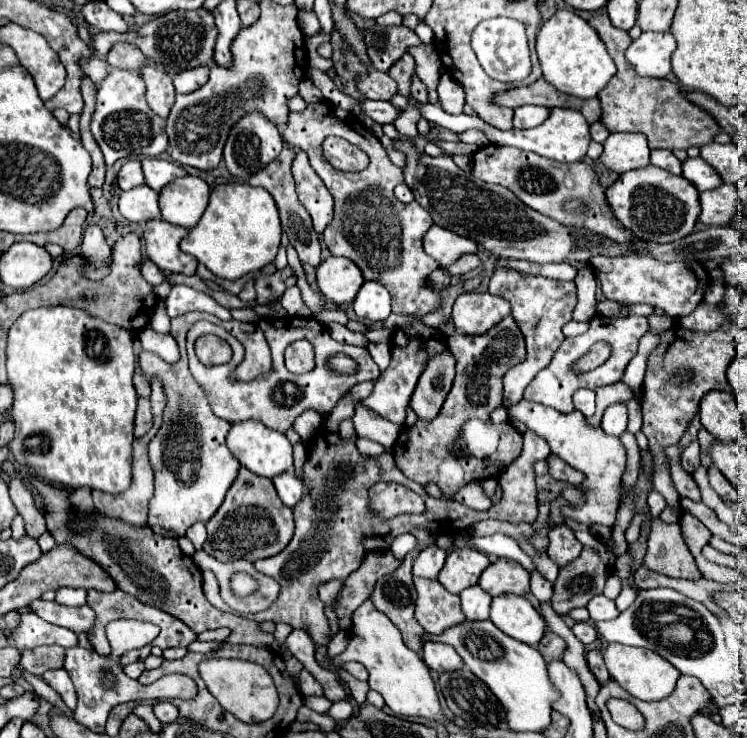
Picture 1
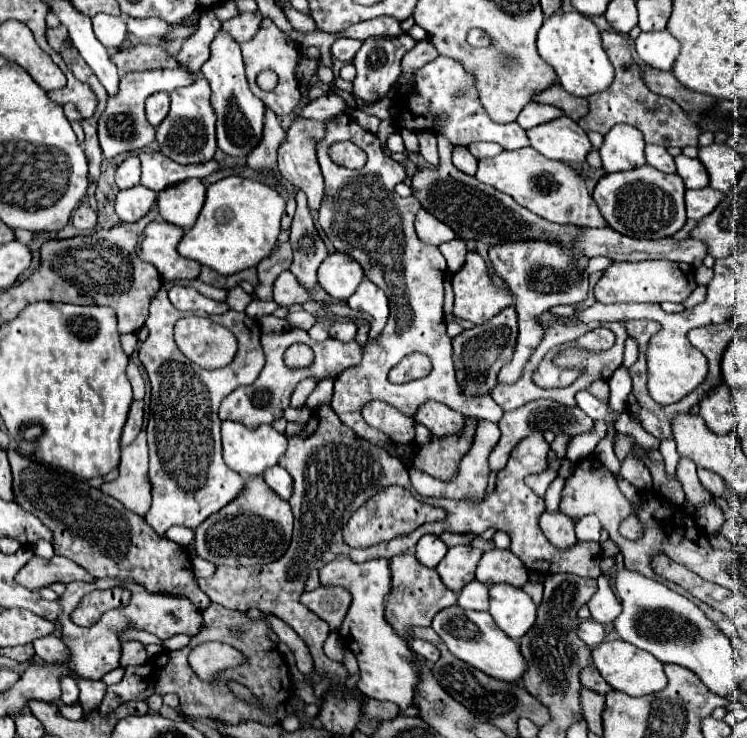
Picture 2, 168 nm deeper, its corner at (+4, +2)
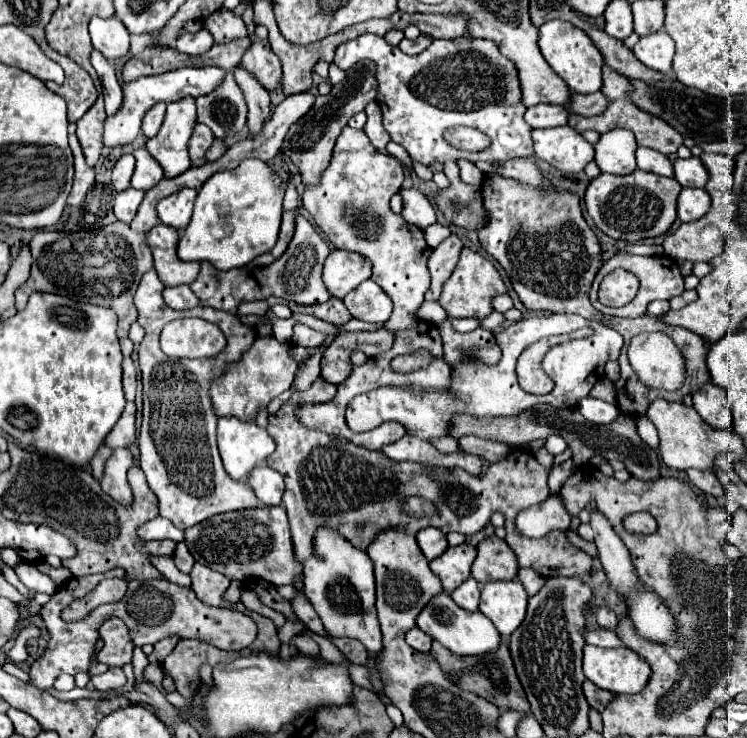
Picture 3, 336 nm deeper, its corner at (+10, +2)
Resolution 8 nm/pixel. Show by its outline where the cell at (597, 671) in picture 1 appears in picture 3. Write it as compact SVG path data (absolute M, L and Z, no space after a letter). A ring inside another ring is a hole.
M588 680L584 682L584 696L586 696L586 700L588 700L588 704L592 706L592 708L596 708L598 712L602 712L608 704L610 704L610 700L614 698L614 694L610 694L610 692L606 692L606 690L602 690L602 688L596 688L594 684L590 684Z

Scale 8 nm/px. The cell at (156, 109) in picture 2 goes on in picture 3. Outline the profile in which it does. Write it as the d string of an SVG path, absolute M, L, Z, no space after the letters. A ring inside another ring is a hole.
M156 104L154 108L150 108L150 112L142 120L142 132L146 138L152 138L158 134L164 122L164 114L166 114L166 104Z

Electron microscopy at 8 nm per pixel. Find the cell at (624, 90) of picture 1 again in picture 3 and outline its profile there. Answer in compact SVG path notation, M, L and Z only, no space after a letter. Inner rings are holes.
M602 68L604 72L604 86L602 86L602 92L606 92L606 98L610 98L610 106L606 108L606 112L602 116L596 116L596 118L582 118L582 116L576 116L576 114L570 114L570 120L568 120L568 126L572 126L576 132L584 132L584 130L596 130L598 134L604 134L612 128L626 128L630 132L634 132L636 136L636 142L638 146L646 146L646 148L652 148L652 150L658 150L660 154L672 154L676 152L680 146L682 146L682 136L670 128L664 120L656 120L654 116L642 112L640 108L634 108L634 104L630 104L630 100L626 98L626 92L630 90L630 82L626 80L626 76L620 76L618 72L614 72L612 68Z

